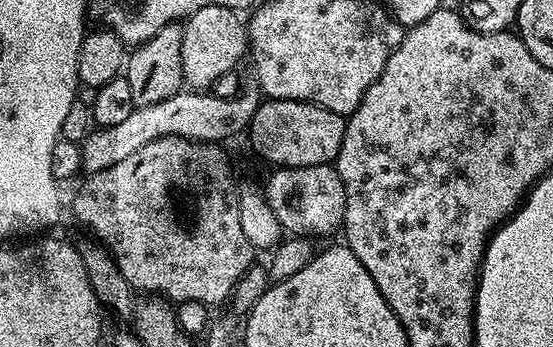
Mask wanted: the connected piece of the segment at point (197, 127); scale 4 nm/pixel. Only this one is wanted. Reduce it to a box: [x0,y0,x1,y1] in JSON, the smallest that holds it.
[80,86,260,173]

